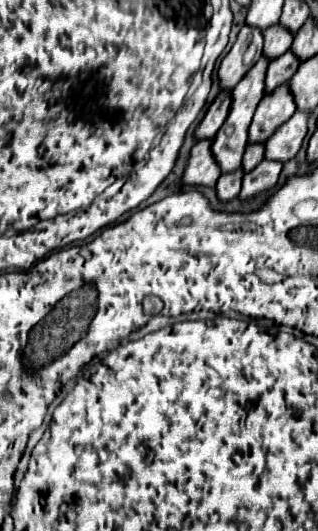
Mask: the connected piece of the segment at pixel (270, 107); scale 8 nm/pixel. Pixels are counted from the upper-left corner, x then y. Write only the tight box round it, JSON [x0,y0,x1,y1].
[249,85,297,143]

